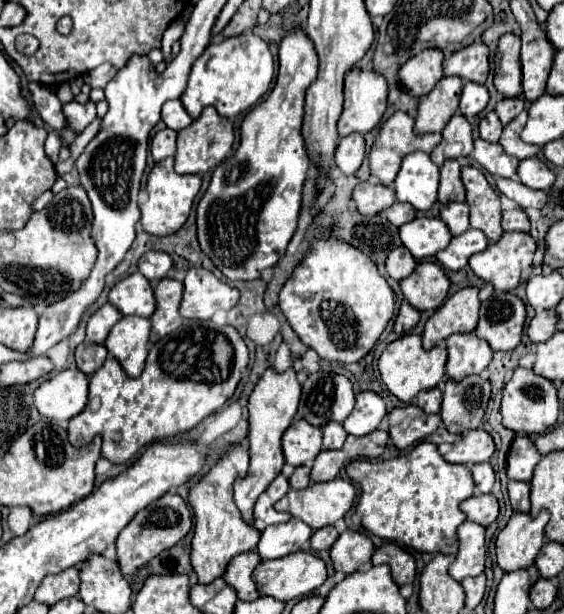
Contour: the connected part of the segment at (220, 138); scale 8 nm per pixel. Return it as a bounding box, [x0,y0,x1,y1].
[174,106,234,174]

